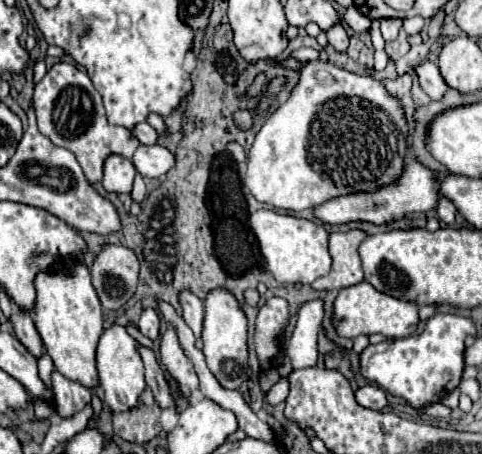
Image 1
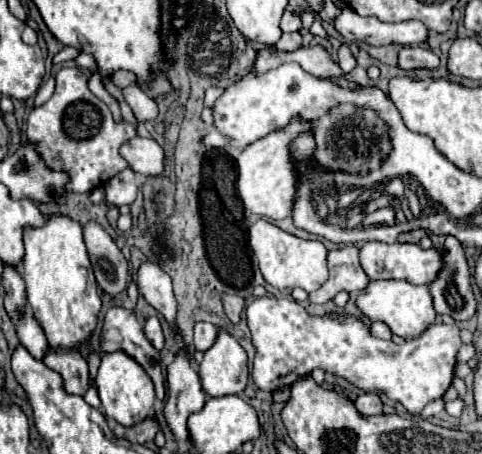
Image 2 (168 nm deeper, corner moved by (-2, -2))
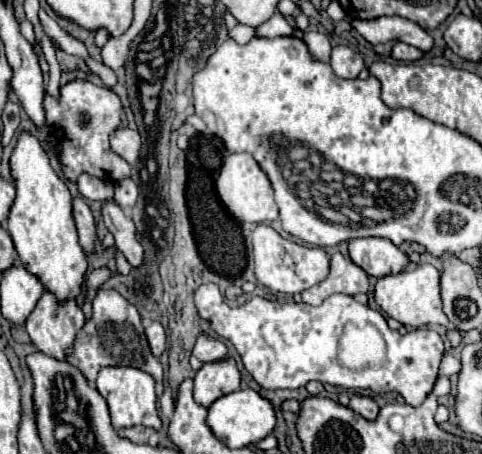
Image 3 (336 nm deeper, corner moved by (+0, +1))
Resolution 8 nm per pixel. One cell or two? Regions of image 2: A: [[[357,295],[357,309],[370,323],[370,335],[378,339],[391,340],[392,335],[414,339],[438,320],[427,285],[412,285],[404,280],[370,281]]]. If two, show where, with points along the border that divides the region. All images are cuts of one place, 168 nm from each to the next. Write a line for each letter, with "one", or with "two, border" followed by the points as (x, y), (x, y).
A: two, border (370, 324), (380, 321), (393, 334)

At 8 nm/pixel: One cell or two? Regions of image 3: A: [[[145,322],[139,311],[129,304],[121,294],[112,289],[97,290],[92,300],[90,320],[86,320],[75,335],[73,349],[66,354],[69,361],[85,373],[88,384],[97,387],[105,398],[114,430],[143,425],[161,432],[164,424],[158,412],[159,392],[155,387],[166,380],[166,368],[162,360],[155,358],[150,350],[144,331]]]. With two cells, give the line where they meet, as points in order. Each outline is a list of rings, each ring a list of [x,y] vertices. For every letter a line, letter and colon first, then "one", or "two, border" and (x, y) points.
A: two, border (157, 385), (146, 371), (129, 365), (109, 365), (97, 373), (96, 386)

